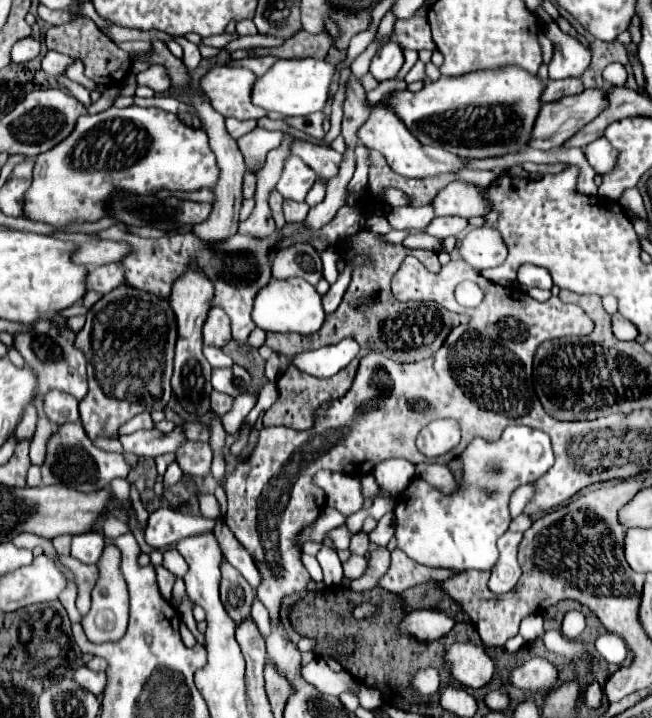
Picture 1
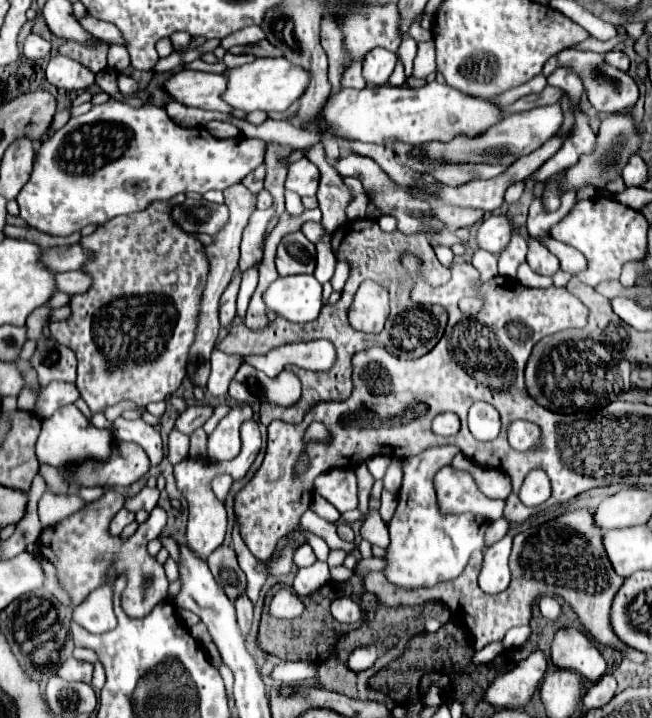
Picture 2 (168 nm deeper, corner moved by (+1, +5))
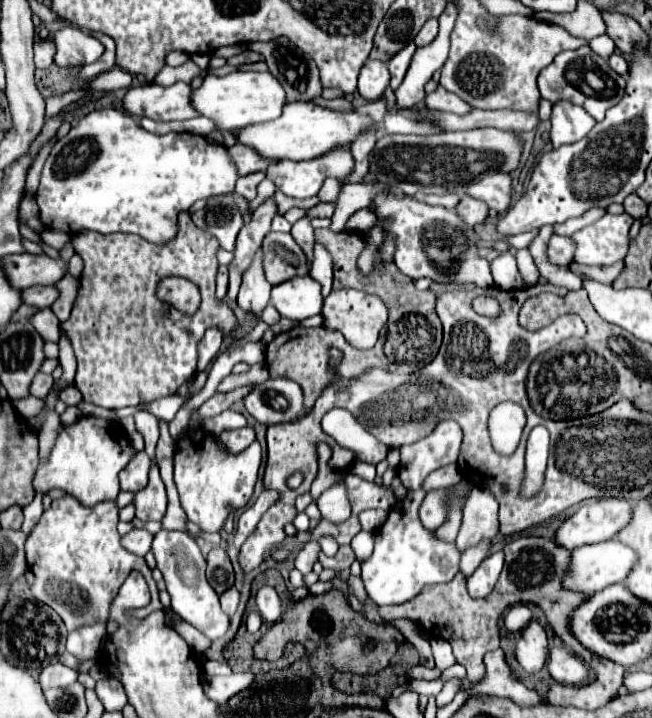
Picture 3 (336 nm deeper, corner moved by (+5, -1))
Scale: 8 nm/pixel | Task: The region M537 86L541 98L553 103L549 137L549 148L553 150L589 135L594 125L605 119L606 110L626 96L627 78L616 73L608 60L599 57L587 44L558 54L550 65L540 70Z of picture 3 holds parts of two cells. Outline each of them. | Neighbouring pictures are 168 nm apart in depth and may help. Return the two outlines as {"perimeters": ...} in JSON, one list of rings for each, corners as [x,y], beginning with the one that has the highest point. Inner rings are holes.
{"perimeters":[[[[587,44],[558,54],[550,65],[540,70],[537,86],[541,98],[551,103],[571,101],[582,106],[596,122],[600,122],[605,119],[606,110],[618,105],[626,96],[627,78],[616,73],[608,60],[599,57]]],[[[560,100],[552,105],[550,149],[559,149],[562,145],[576,143],[589,135],[596,121],[580,105]]]]}

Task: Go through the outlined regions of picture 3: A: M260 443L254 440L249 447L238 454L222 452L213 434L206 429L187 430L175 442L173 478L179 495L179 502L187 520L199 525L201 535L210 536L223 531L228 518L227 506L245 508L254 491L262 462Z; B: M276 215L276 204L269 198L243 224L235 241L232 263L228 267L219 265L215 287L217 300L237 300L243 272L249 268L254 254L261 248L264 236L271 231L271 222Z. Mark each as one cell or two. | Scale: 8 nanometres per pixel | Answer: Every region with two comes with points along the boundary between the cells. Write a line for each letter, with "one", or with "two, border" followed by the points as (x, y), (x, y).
A: one
B: two, border (227, 267), (228, 288), (225, 299)

